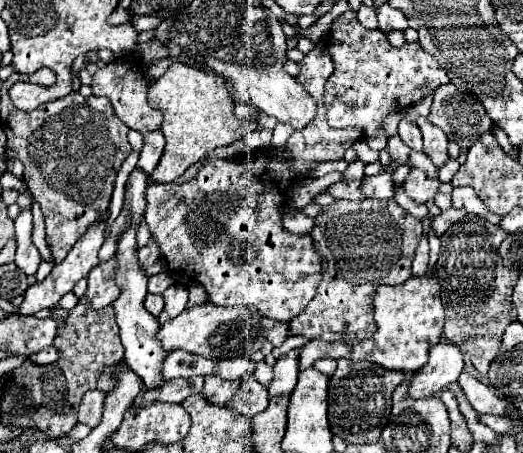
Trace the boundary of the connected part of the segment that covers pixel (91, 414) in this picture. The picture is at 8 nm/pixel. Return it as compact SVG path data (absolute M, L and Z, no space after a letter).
M97 389L87 391L79 405L79 413L77 413L79 423L89 425L91 429L97 427L101 423L101 415L103 415L103 403L105 403L103 391L97 391Z

